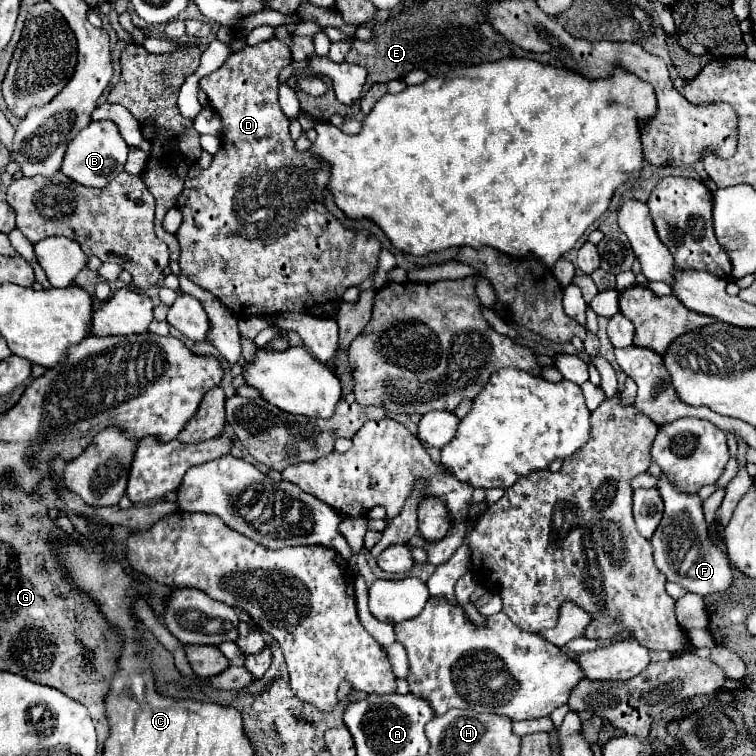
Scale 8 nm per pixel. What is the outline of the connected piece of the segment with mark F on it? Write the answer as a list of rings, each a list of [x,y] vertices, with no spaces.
[[[661,473],[657,489],[665,501],[663,519],[651,539],[657,567],[663,571],[667,581],[679,583],[689,593],[701,597],[711,593],[725,593],[729,587],[733,587],[737,569],[729,563],[725,551],[711,541],[699,495],[677,491],[677,485],[665,473]]]

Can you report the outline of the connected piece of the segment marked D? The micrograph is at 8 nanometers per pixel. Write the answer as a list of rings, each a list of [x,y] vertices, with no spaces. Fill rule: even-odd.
[[[269,39],[257,45],[245,45],[243,49],[235,51],[225,65],[221,65],[215,73],[205,75],[199,81],[199,87],[207,93],[209,105],[211,109],[217,111],[217,115],[221,117],[225,131],[223,131],[223,147],[221,151],[213,157],[213,163],[209,169],[201,169],[199,165],[193,165],[189,169],[189,175],[185,177],[185,185],[177,197],[177,209],[183,213],[183,225],[177,233],[179,245],[181,245],[181,257],[179,257],[179,265],[181,265],[181,273],[191,279],[195,285],[199,285],[205,291],[211,291],[235,317],[251,317],[251,315],[277,315],[283,311],[309,311],[313,305],[319,303],[331,303],[331,301],[339,301],[343,291],[349,289],[351,285],[361,285],[375,269],[377,269],[377,257],[379,257],[379,241],[375,239],[373,233],[369,231],[347,231],[323,205],[323,197],[327,195],[327,179],[329,179],[329,167],[327,163],[321,163],[319,159],[313,159],[309,155],[309,151],[305,153],[295,153],[293,149],[293,141],[289,137],[289,119],[285,119],[285,115],[281,115],[281,107],[279,107],[279,99],[277,99],[277,77],[279,71],[283,67],[287,67],[291,63],[291,51],[285,47],[285,43],[281,43],[279,39]]]

